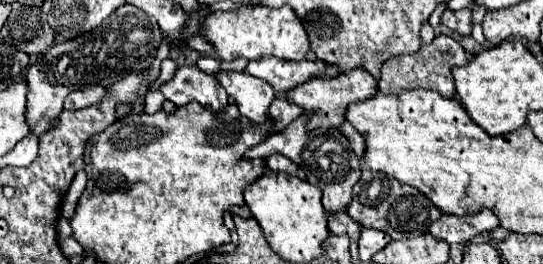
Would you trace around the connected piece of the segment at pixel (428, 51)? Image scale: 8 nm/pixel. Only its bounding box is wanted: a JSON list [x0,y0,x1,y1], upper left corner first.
[380,35,468,99]

